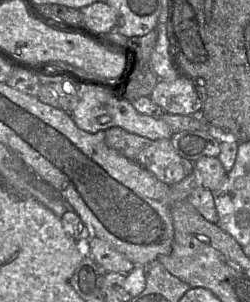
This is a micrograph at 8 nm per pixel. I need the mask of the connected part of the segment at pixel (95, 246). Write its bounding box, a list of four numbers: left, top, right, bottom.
[86,237,136,276]

